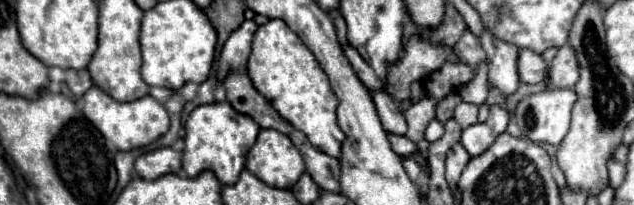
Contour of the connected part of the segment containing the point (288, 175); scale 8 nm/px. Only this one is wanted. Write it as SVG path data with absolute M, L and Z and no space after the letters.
M261 129L247 153L247 169L271 187L291 189L305 171L297 147L275 129Z

